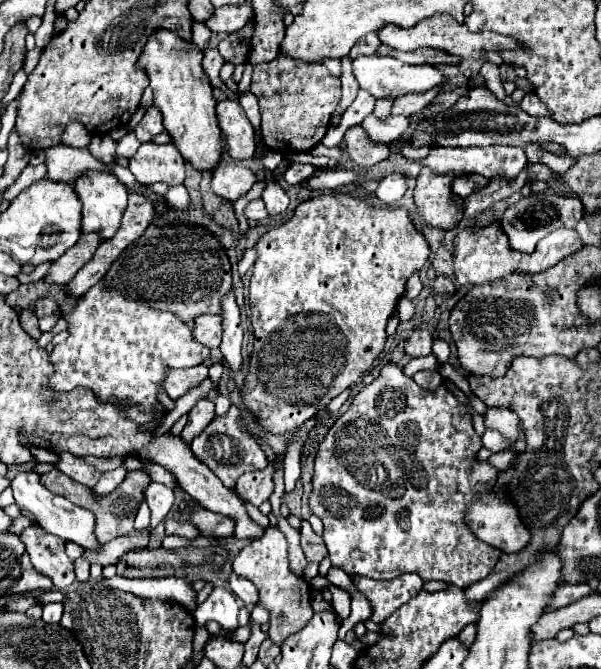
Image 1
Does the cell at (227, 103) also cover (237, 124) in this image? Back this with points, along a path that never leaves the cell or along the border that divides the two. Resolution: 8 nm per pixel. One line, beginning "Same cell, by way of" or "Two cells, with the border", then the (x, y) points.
Same cell, by way of (234, 114)

